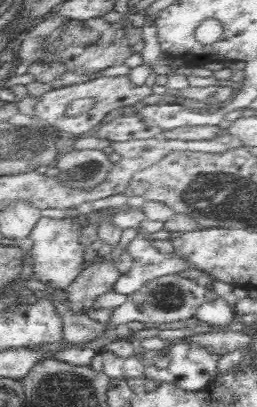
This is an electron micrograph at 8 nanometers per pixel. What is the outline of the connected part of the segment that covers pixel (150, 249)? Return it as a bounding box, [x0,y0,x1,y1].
[113,235,188,295]

